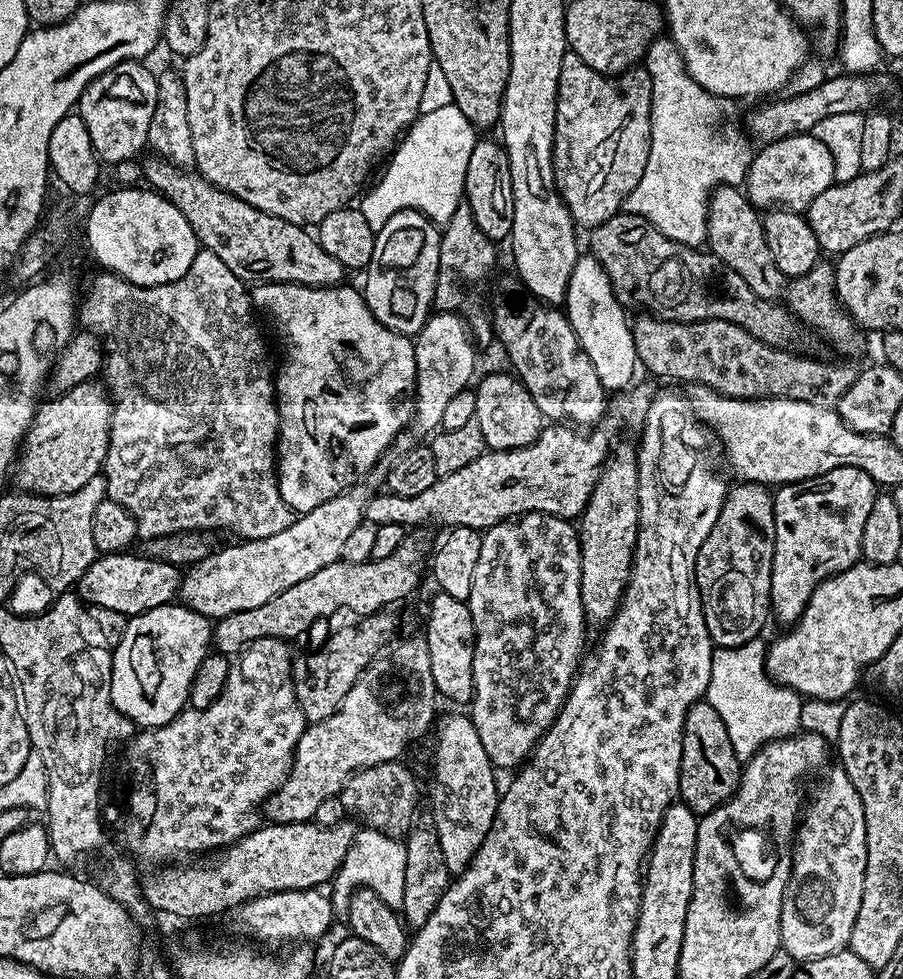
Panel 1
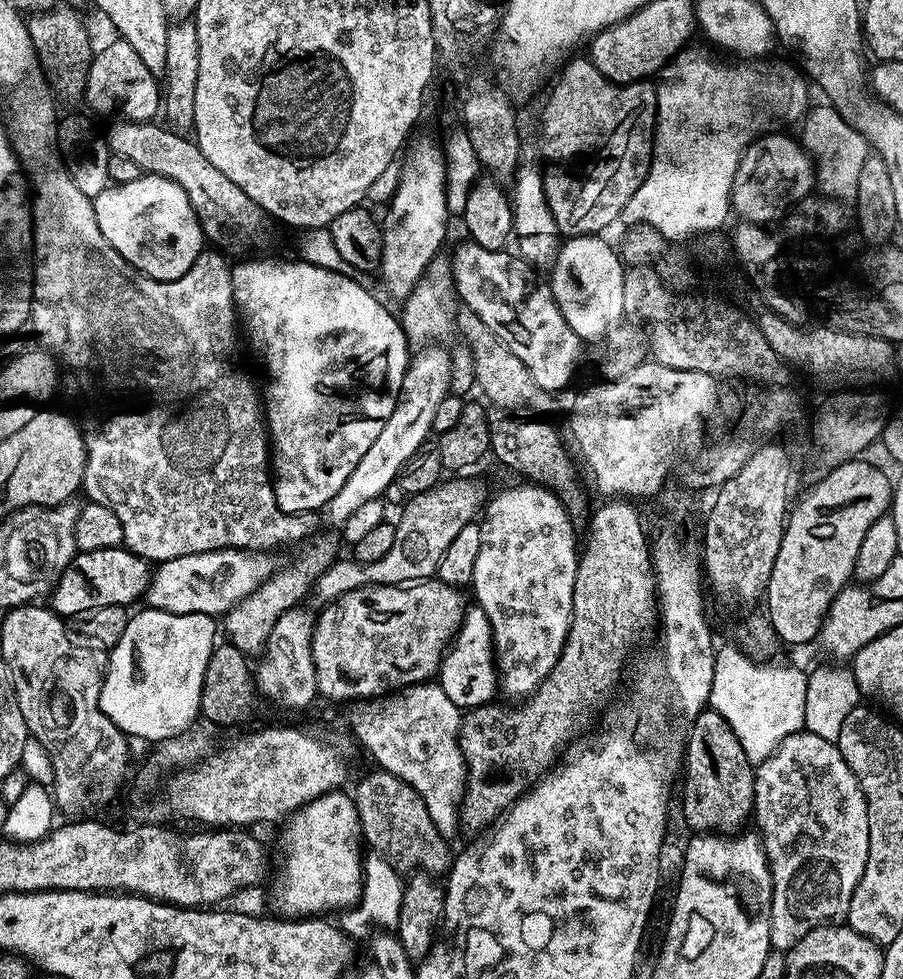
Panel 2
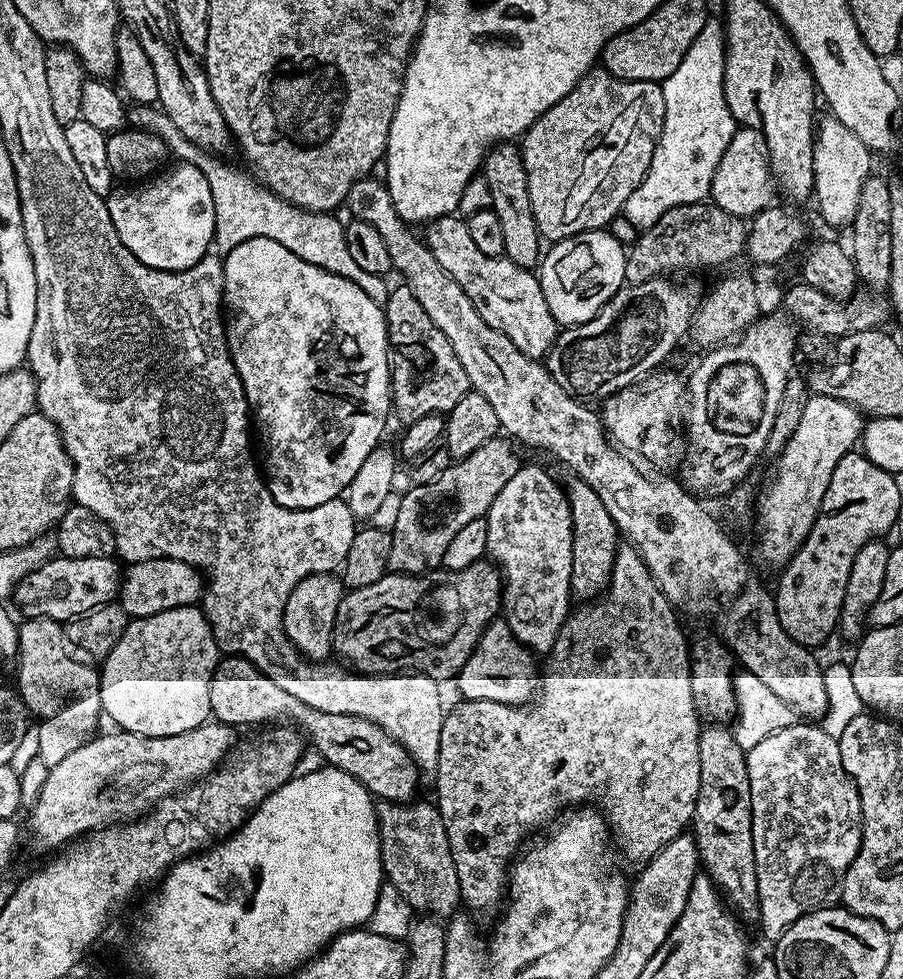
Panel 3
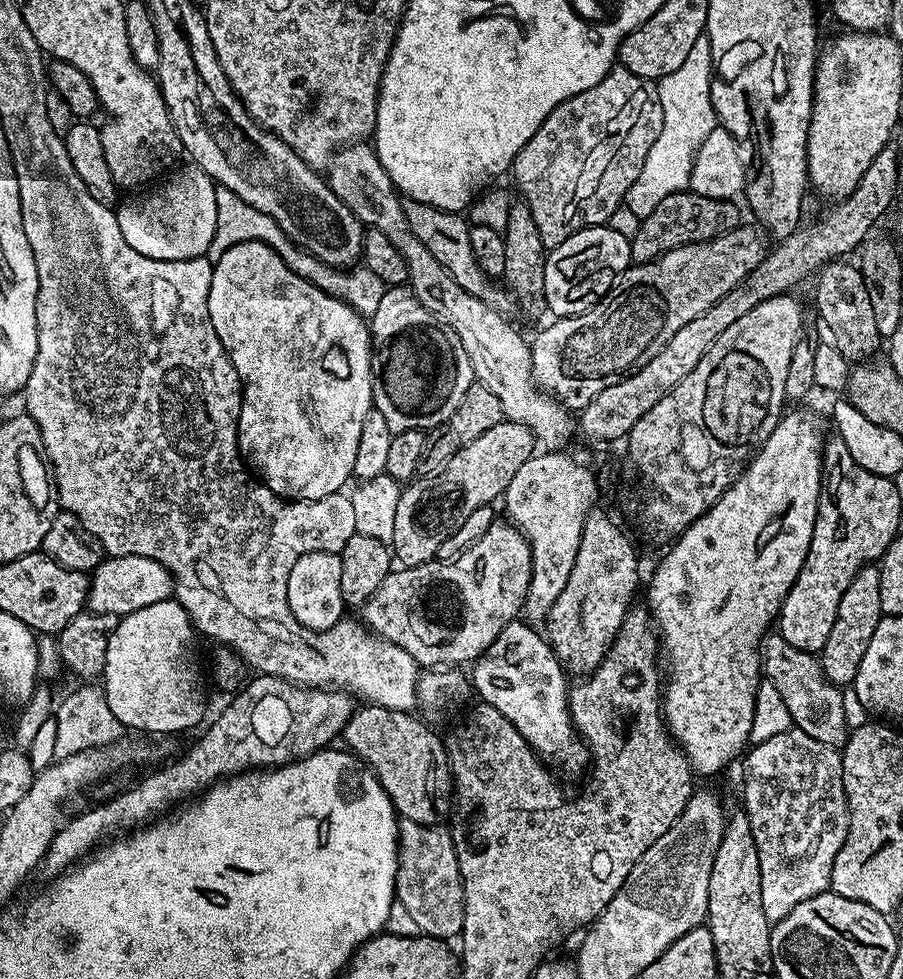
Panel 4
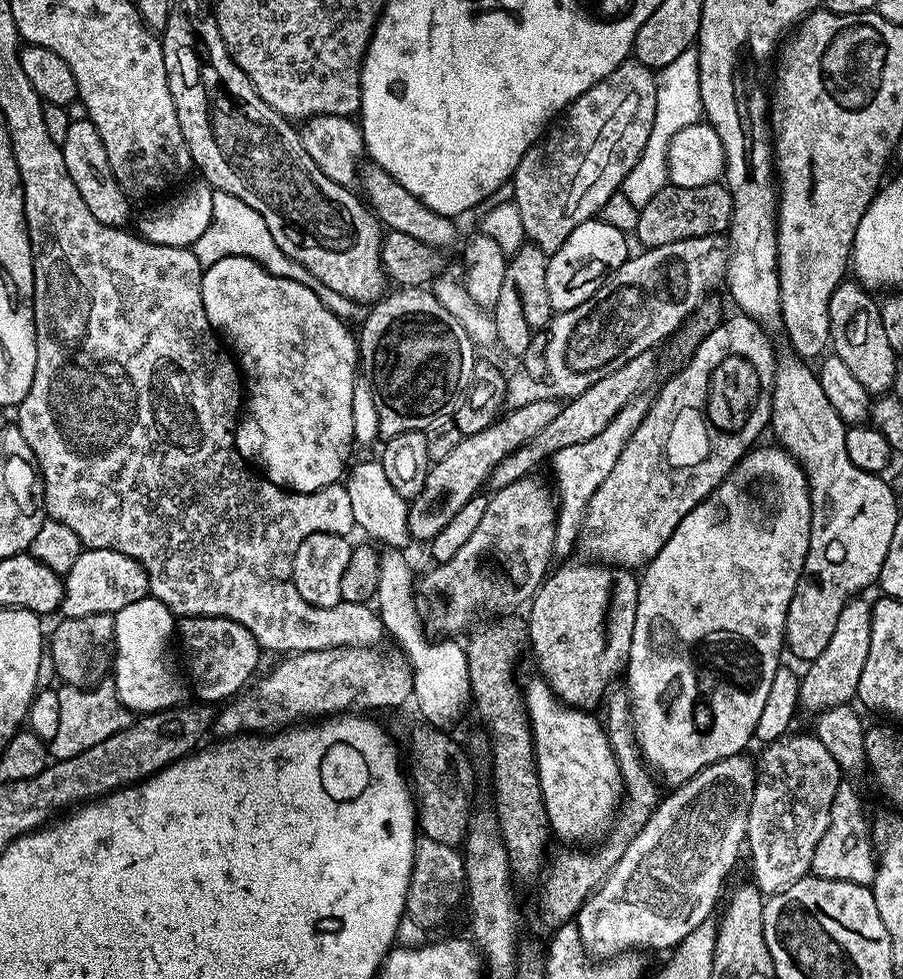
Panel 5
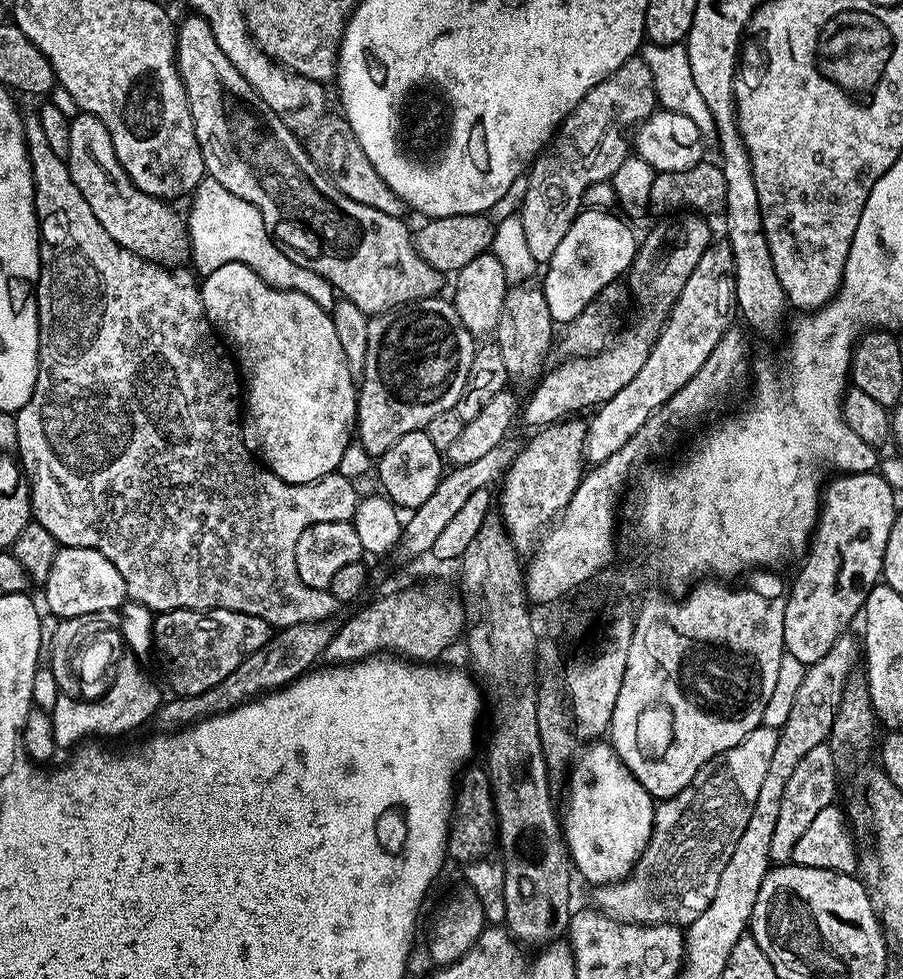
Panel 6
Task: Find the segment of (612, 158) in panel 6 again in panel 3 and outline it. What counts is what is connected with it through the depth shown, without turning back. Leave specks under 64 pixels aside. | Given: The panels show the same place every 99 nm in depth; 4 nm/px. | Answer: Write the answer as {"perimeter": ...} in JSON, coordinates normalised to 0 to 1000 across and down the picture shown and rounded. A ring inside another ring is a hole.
{"perimeter":[[[664,67],[657,68],[627,100],[614,104],[605,116],[596,120],[580,136],[575,153],[583,170],[583,190],[587,190],[591,227],[599,242],[615,247],[642,237],[659,237],[688,220],[691,207],[720,174],[736,121],[735,91],[728,83],[680,80]]]}

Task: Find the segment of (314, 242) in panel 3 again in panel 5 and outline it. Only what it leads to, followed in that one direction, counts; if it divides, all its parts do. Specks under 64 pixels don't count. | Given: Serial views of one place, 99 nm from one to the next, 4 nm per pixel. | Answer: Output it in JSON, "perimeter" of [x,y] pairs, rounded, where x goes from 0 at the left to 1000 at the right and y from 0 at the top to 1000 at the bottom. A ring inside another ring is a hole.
{"perimeter":[[[236,195],[235,201],[237,202],[237,215],[233,223],[233,231],[228,231],[228,239],[224,239],[224,243],[219,243],[219,247],[215,250],[215,256],[223,272],[236,270],[246,264],[271,261],[286,268],[299,280],[329,286],[334,288],[334,292],[348,296],[348,300],[352,300],[355,308],[377,327],[390,329],[393,323],[399,325],[404,322],[404,312],[395,311],[394,307],[374,300],[371,296],[365,296],[365,292],[352,288],[352,284],[348,284],[348,280],[343,280],[339,272],[334,272],[329,266],[318,261],[308,251],[308,247],[303,247],[295,231],[295,223],[290,223],[286,215],[272,210],[272,206],[268,206],[268,202],[259,202],[259,198]]]}

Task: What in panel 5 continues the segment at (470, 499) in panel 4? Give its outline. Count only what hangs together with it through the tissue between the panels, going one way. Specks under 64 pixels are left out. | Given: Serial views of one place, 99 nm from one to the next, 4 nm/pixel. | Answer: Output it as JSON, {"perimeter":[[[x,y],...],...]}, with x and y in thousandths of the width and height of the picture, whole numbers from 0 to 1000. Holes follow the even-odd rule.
{"perimeter":[[[616,409],[588,411],[577,417],[568,417],[555,424],[548,433],[524,445],[513,446],[489,472],[478,474],[467,501],[452,516],[452,543],[457,553],[477,554],[492,540],[494,533],[520,513],[542,493],[542,486],[549,476],[567,461],[604,438],[620,421]]]}

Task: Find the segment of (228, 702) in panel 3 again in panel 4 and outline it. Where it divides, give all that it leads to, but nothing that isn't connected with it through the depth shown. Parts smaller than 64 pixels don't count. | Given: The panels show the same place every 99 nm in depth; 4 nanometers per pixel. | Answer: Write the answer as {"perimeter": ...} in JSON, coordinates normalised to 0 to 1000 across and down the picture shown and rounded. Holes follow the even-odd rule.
{"perimeter":[[[404,718],[383,737],[379,756],[385,759],[384,767],[411,784],[437,823],[440,835],[464,842],[485,842],[499,830],[503,806],[493,757],[461,729]]]}

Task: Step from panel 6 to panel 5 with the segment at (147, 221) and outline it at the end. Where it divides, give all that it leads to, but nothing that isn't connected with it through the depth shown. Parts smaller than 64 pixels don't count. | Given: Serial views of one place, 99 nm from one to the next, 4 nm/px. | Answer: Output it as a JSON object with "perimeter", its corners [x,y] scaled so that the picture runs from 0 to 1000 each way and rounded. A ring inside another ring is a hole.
{"perimeter":[[[81,123],[69,150],[73,174],[78,174],[78,182],[82,182],[82,190],[86,190],[86,198],[91,198],[91,206],[95,206],[100,219],[104,219],[104,223],[117,231],[137,233],[142,225],[144,200],[126,182],[126,174],[122,174],[122,161],[117,161],[117,149],[113,149],[113,141],[102,124]]]}

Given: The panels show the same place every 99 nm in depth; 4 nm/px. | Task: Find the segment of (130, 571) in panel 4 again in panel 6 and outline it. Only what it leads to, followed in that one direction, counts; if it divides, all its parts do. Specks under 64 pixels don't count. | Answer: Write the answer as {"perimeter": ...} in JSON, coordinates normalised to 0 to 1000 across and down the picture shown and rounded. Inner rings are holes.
{"perimeter":[[[68,559],[47,605],[54,623],[66,633],[105,625],[126,625],[143,612],[140,594],[135,586],[131,586],[131,578],[103,560]]]}

